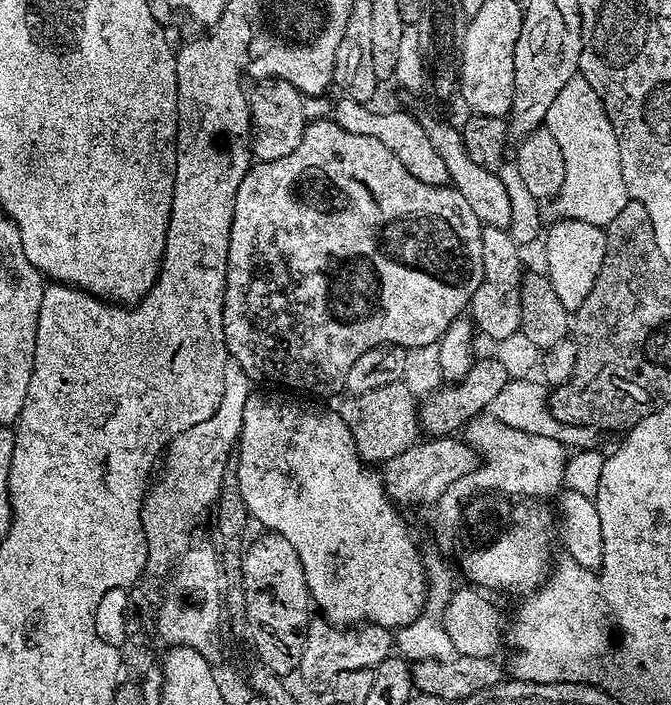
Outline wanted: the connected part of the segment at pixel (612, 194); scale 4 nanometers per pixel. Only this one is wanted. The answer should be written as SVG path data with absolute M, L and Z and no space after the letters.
M577 74L558 90L558 98L546 114L543 127L554 134L566 162L566 178L560 187L558 203L565 217L570 220L590 222L604 228L618 214L630 199L626 182L622 182L622 166L618 154L618 138L614 126L604 109L602 98Z

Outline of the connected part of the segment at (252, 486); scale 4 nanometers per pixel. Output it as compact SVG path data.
M249 391L246 398L246 410L242 410L242 430L238 441L238 451L234 456L238 486L242 490L242 498L248 507L249 517L261 524L261 529L278 532L294 546L302 564L308 594L313 605L321 608L323 619L333 626L359 626L361 624L377 624L389 630L395 630L414 622L424 609L425 573L422 552L416 549L412 541L412 532L406 521L400 517L401 509L393 504L384 489L384 482L379 471L371 472L365 466L354 446L354 438L350 434L348 424L342 422L339 411L323 412L320 408L311 408L308 404L299 404L296 400L283 400L280 396L271 396L268 392Z

